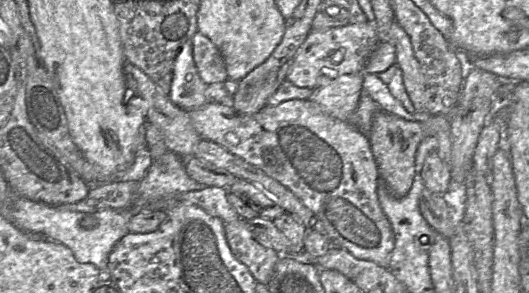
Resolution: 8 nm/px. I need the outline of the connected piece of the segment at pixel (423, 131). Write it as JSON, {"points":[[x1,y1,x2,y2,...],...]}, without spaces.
{"points":[[381,109,377,111,367,136,378,167,379,178,394,197,401,198,406,195,412,185,415,175,415,154,422,139,449,129,450,120,447,115,432,115,426,121,408,121]]}

